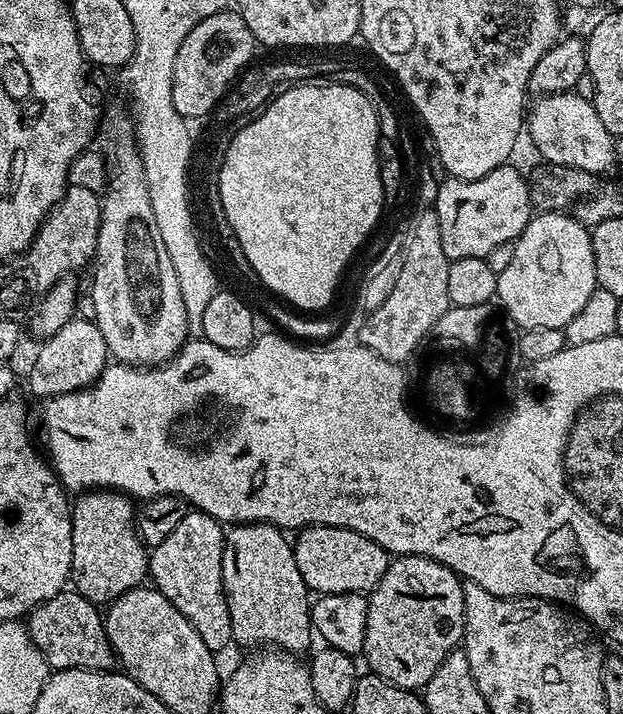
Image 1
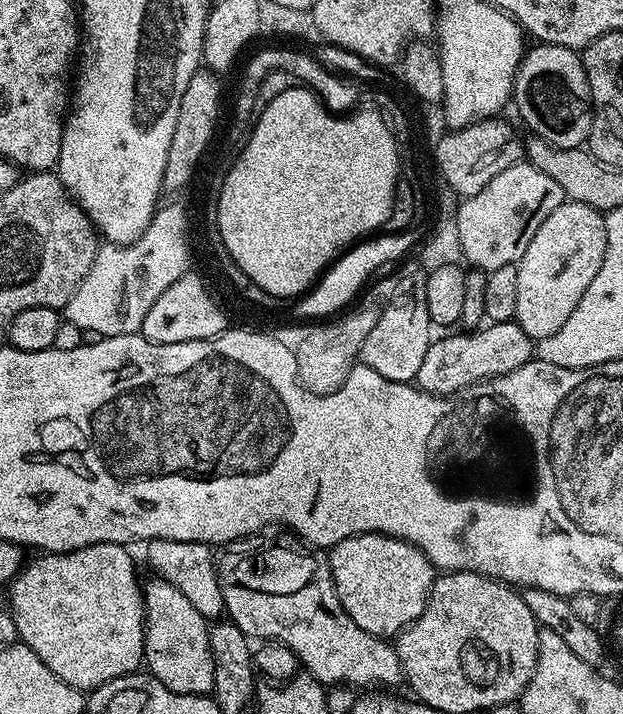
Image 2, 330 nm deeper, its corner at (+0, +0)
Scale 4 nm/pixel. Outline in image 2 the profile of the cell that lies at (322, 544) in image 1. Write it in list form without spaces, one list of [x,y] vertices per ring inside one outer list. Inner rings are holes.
[[[367,532],[338,542],[326,556],[342,610],[366,634],[395,638],[422,614],[438,572],[426,554],[408,540]]]

